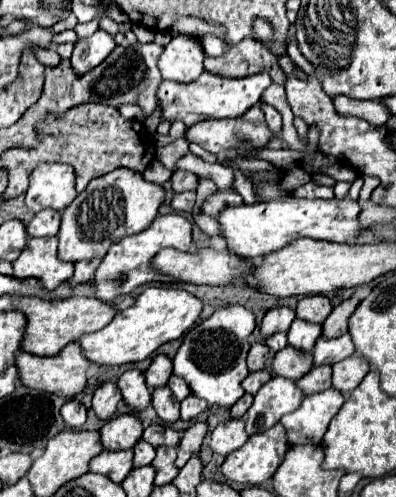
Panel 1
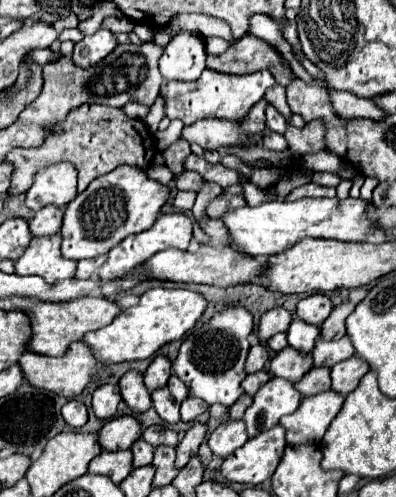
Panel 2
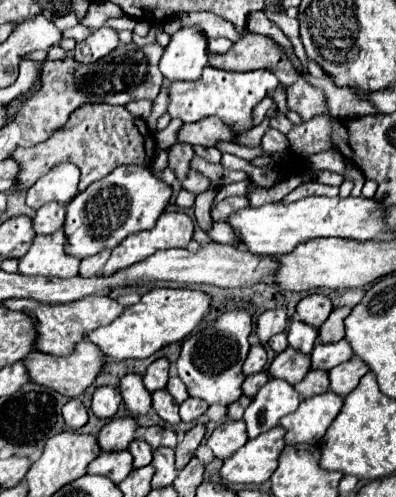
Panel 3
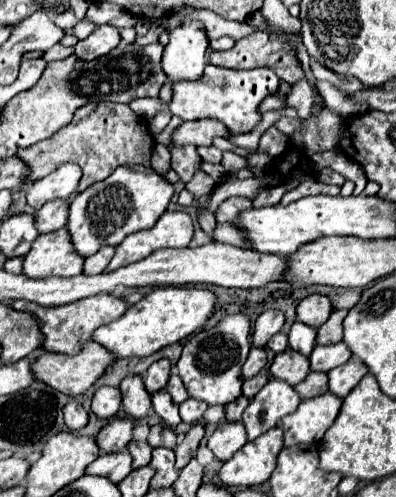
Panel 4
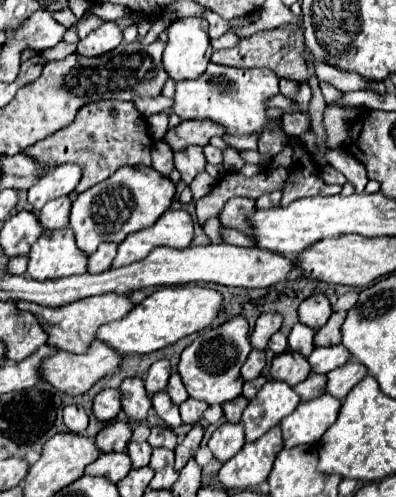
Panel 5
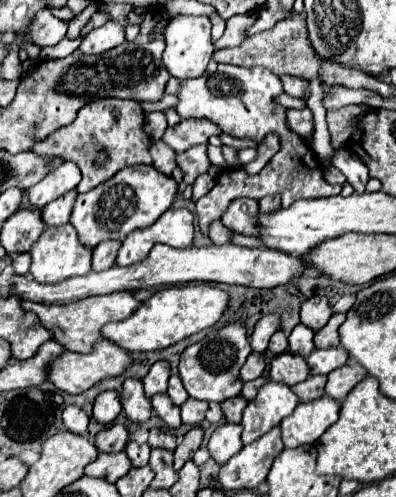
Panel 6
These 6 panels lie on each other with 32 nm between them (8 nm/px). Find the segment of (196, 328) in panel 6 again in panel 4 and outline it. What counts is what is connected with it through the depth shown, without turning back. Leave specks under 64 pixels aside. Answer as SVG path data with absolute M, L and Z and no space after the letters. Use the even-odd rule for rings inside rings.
M154 288L150 294L146 294L138 304L130 306L120 320L114 320L106 326L100 326L92 340L104 346L108 352L114 354L116 360L130 358L130 356L150 356L158 352L160 348L174 344L186 336L190 336L194 330L202 328L206 320L210 318L216 304L216 296L202 288Z

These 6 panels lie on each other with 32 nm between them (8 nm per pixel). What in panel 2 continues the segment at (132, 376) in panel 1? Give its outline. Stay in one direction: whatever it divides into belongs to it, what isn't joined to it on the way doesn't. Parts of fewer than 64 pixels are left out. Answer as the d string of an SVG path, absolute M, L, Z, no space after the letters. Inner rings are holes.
M128 370L122 378L120 378L120 392L124 402L130 406L130 410L134 414L142 414L146 412L152 402L150 402L150 392L144 386L144 376L136 370Z

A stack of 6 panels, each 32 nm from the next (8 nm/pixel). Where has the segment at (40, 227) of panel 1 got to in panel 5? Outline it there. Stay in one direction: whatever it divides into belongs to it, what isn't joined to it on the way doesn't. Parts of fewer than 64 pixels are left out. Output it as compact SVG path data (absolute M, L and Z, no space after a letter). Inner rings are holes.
M62 196L62 198L50 200L38 212L38 222L40 222L42 230L56 230L56 228L68 226L70 206L72 206L72 196Z

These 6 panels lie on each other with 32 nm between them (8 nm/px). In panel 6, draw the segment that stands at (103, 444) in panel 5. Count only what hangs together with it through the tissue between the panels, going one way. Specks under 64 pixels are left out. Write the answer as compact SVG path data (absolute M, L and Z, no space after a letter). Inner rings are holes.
M112 424L96 434L96 448L100 452L122 452L128 444L130 432L124 424Z

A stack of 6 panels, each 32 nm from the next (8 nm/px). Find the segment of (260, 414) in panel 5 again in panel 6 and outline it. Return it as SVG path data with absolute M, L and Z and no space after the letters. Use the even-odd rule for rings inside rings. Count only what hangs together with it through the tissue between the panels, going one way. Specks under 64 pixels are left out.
M268 380L258 396L248 402L244 416L242 416L242 442L254 442L256 438L264 436L268 430L272 430L274 426L278 426L282 422L282 418L286 418L288 414L294 412L294 408L298 406L298 396L280 382L272 382Z

